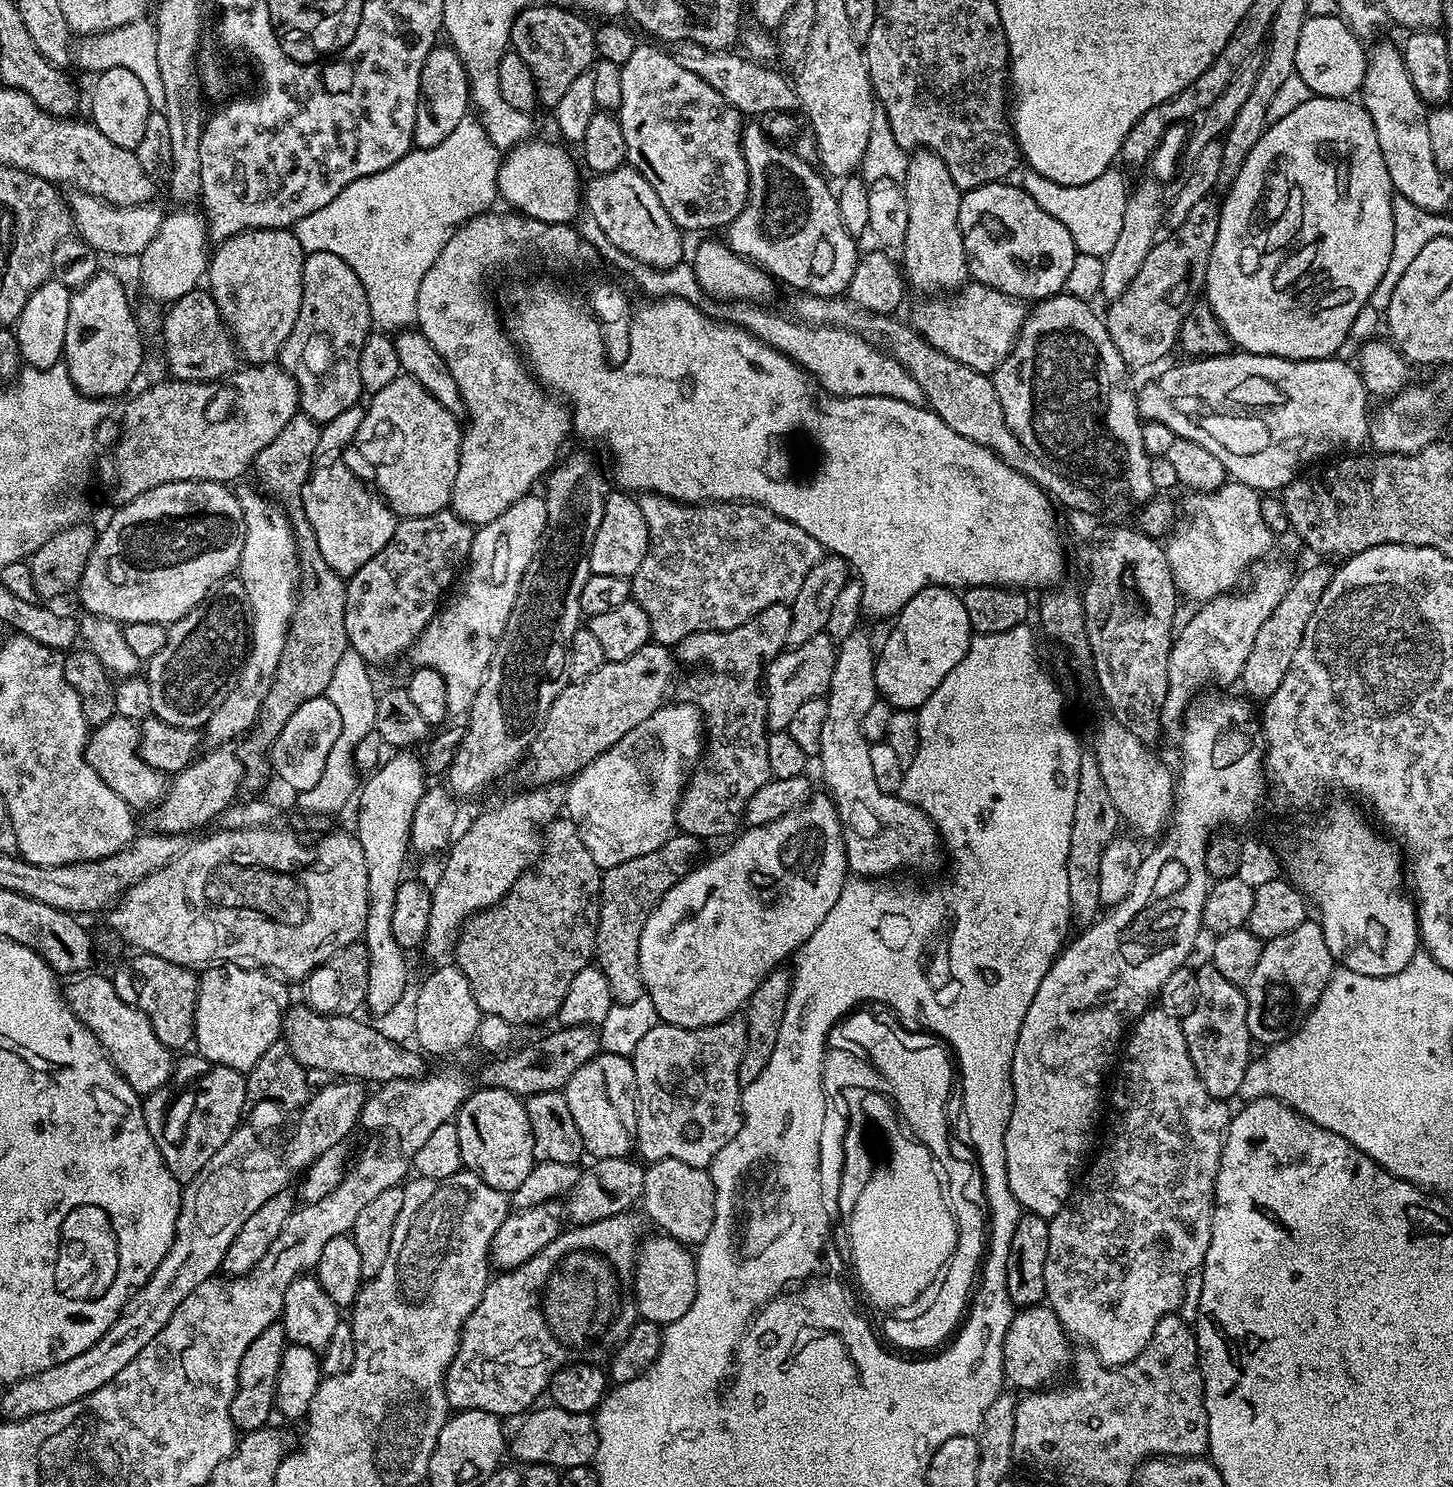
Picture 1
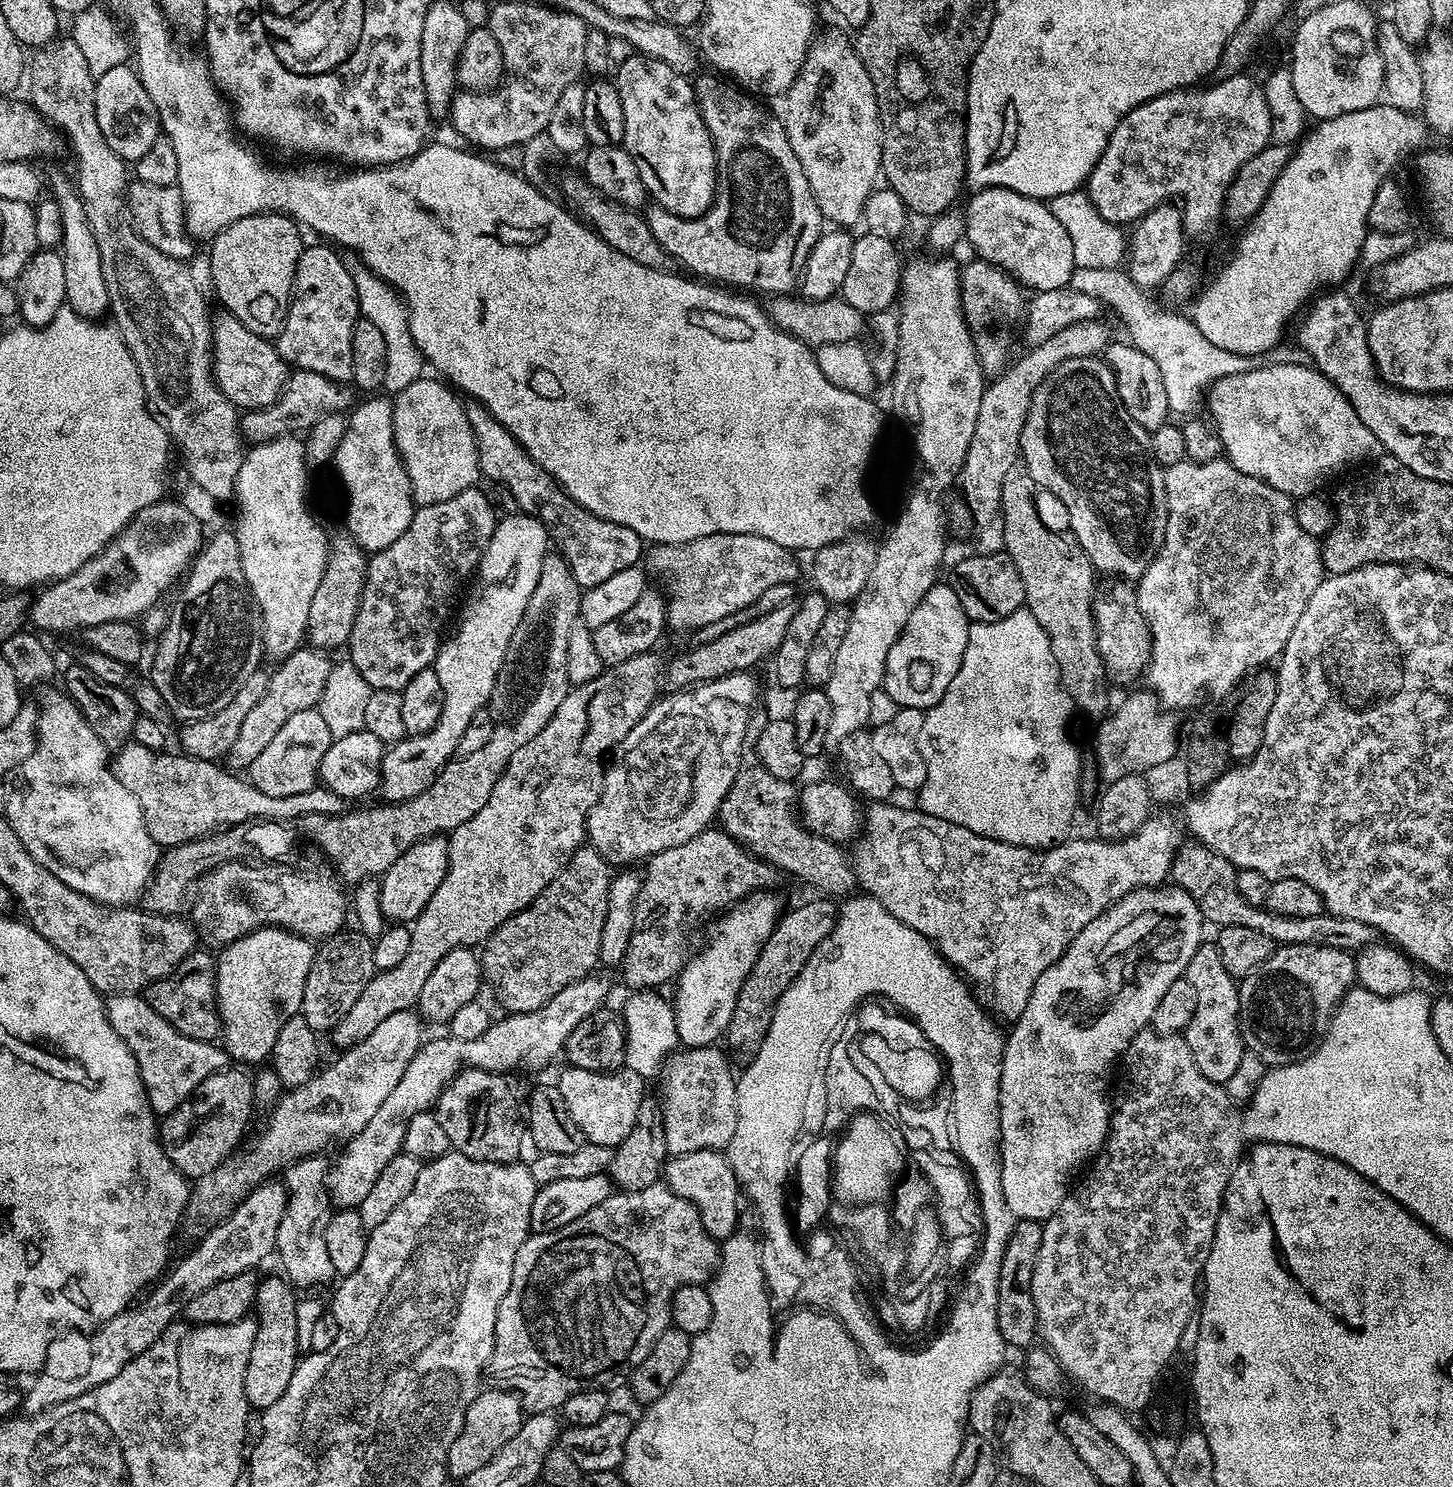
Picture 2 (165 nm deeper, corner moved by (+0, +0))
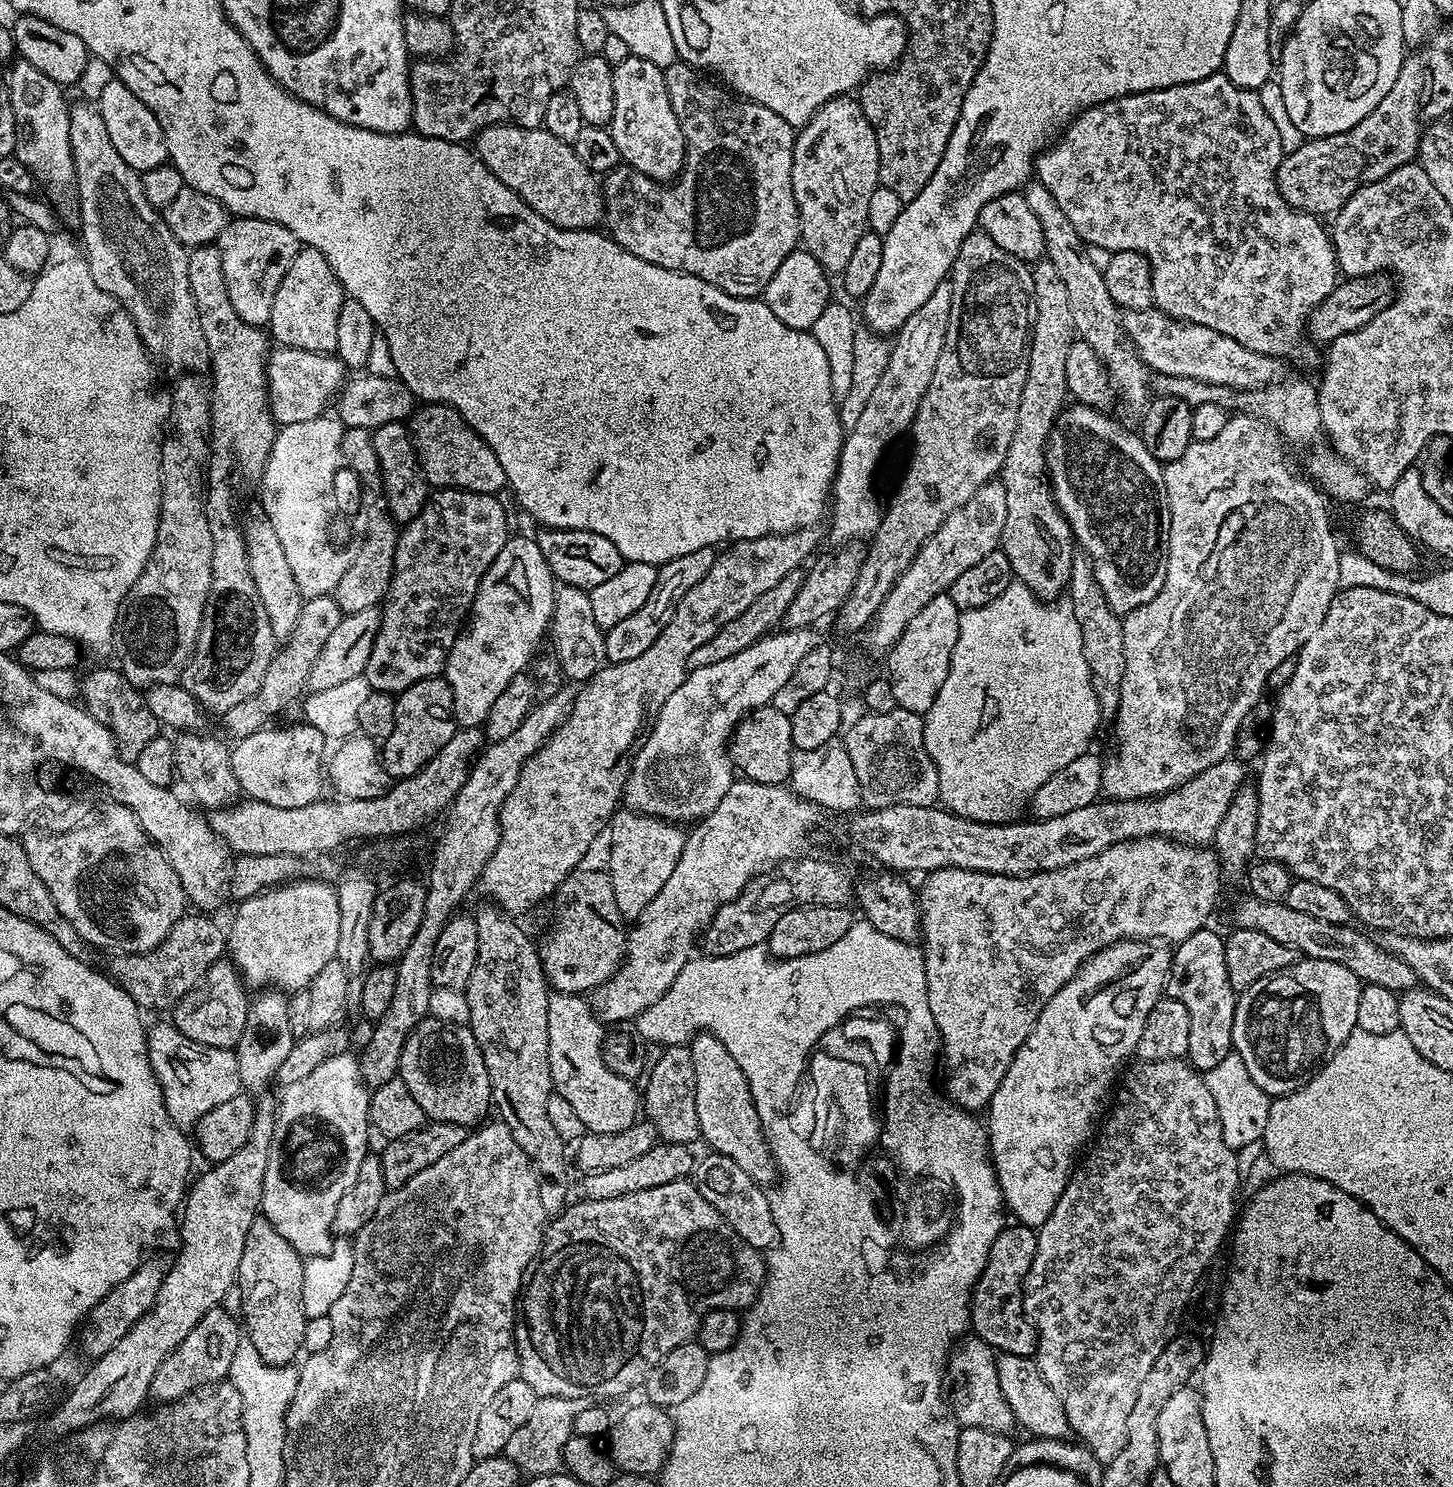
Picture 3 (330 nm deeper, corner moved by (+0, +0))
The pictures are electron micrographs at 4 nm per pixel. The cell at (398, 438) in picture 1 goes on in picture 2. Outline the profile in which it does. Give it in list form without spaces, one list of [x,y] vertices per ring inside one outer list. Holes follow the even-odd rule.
[[[421,378],[410,382],[410,386],[406,386],[406,390],[395,393],[392,400],[394,442],[406,468],[406,474],[410,478],[412,498],[417,505],[446,502],[446,498],[454,498],[462,494],[462,490],[477,487],[476,479],[481,479],[482,476],[478,462],[478,446],[470,422],[466,418],[465,403],[443,379],[428,379]]]

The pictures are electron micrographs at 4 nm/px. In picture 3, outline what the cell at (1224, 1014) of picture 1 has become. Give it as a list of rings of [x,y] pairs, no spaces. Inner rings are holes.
[[[1205,926],[1190,934],[1190,938],[1175,945],[1166,992],[1169,997],[1179,999],[1186,1006],[1190,1016],[1189,1046],[1186,1055],[1188,1063],[1201,1074],[1212,1070],[1234,1050],[1232,1031],[1238,999],[1234,986],[1230,986],[1230,977],[1226,974],[1226,950],[1221,933],[1216,933],[1212,926]]]

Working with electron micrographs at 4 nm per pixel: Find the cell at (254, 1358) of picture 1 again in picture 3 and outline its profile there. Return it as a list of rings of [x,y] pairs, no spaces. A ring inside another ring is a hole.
[[[257,1218],[254,1226],[250,1226],[250,1231],[246,1233],[246,1246],[242,1246],[242,1262],[238,1262],[238,1274],[236,1275],[236,1284],[240,1293],[240,1312],[242,1313],[242,1328],[246,1333],[246,1339],[254,1346],[254,1350],[258,1350],[258,1354],[262,1354],[262,1358],[267,1364],[292,1364],[296,1355],[301,1355],[304,1343],[302,1342],[302,1334],[306,1330],[306,1322],[308,1317],[302,1310],[302,1274],[304,1273],[305,1257],[298,1254],[298,1250],[294,1250],[294,1246],[290,1246],[290,1242],[286,1242],[286,1238],[282,1238],[282,1234],[278,1234],[278,1230],[274,1230],[274,1226],[270,1221]]]

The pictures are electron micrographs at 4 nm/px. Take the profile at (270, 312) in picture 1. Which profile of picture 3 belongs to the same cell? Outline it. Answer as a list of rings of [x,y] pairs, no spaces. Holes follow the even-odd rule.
[[[242,216],[229,219],[215,246],[222,254],[222,274],[226,278],[230,306],[238,310],[238,318],[242,318],[242,322],[267,325],[270,306],[274,306],[274,294],[278,294],[278,285],[282,278],[286,278],[290,262],[294,262],[302,247],[300,241],[278,222]]]

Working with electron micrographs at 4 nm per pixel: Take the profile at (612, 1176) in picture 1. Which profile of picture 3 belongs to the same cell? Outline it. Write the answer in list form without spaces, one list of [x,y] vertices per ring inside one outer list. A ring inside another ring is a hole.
[[[669,1044],[663,1049],[660,1057],[651,1061],[642,1084],[642,1112],[656,1128],[656,1135],[666,1144],[691,1145],[692,1140],[701,1139],[698,1126],[698,1106],[696,1105],[696,1087],[694,1086],[694,1058],[690,1058],[688,1044]]]

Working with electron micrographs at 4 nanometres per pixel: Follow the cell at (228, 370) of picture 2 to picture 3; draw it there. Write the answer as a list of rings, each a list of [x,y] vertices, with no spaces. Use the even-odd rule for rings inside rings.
[[[276,346],[268,353],[268,402],[272,416],[277,425],[293,424],[294,422],[310,422],[310,418],[325,415],[328,403],[333,403],[334,397],[343,389],[346,383],[346,369],[335,354],[330,352],[315,352],[314,350],[298,350]]]

